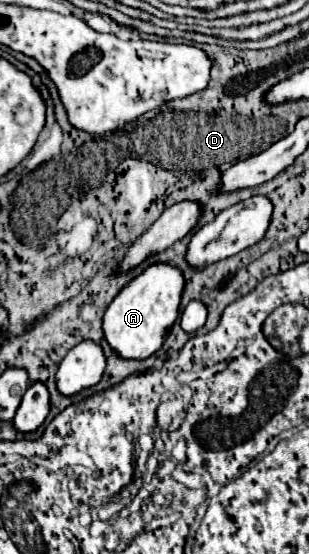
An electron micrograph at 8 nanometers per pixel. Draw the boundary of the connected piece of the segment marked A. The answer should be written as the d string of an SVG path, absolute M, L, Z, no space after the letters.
M156 262L150 264L132 278L110 302L106 314L104 314L104 334L108 344L122 356L130 360L144 360L156 350L160 350L162 342L166 340L172 324L178 318L178 308L180 308L180 298L184 292L184 276L182 270Z

